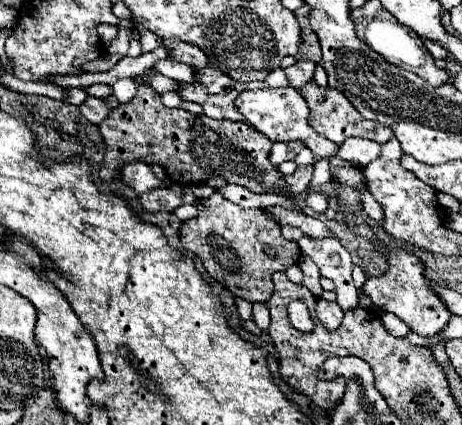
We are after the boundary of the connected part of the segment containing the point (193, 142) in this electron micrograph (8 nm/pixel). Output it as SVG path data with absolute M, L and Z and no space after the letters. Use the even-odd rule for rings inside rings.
M140 86L130 102L112 108L108 118L100 124L100 132L108 146L100 170L102 180L114 178L114 172L126 162L144 160L148 164L164 166L168 178L178 184L198 184L208 176L220 174L228 182L246 186L258 194L282 186L278 168L268 160L272 142L264 134L244 122L212 120L204 114L194 116L182 108L170 110L150 86Z

